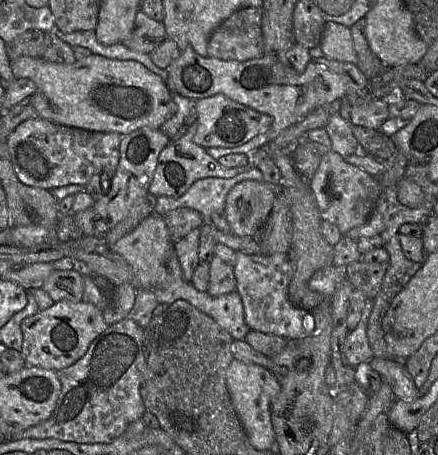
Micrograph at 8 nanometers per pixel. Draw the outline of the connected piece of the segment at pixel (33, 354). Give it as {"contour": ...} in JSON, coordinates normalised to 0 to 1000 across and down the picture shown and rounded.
{"contour":[[[142,659],[50,705],[48,778],[62,804],[132,815],[160,807],[185,789],[205,756],[244,721],[247,712],[235,699],[233,681],[215,668],[189,659],[183,664]]]}

